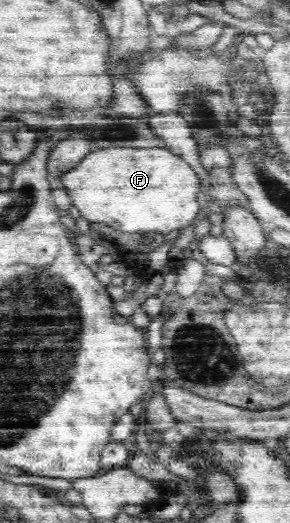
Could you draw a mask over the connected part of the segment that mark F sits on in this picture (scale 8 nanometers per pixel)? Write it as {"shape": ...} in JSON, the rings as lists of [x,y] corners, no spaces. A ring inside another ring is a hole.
{"shape":[[[107,148],[107,150],[99,150],[99,152],[89,152],[87,156],[83,157],[77,165],[73,166],[71,170],[67,170],[61,174],[61,186],[65,188],[69,198],[73,201],[73,206],[78,208],[80,216],[85,217],[89,223],[103,223],[112,226],[115,230],[126,232],[126,233],[147,233],[147,232],[158,232],[159,234],[169,234],[173,230],[182,230],[191,226],[193,220],[197,218],[197,213],[201,206],[197,201],[197,196],[201,192],[201,177],[197,175],[190,165],[188,165],[180,156],[171,154],[166,148]]]}

